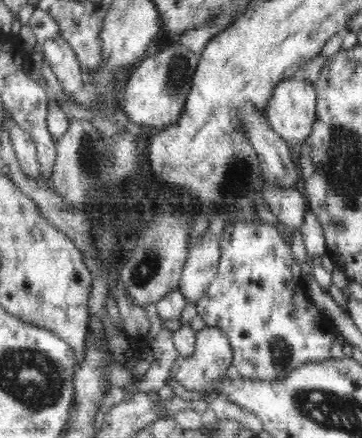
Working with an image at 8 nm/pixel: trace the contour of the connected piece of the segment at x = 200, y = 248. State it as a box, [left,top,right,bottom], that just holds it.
[178,232,219,303]

